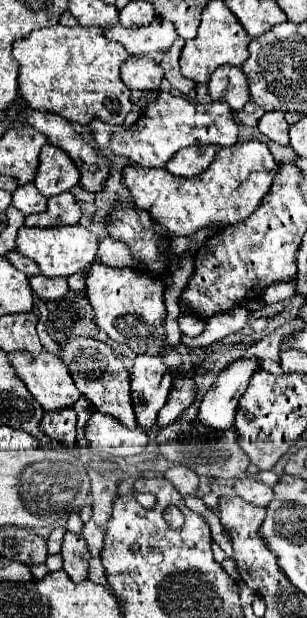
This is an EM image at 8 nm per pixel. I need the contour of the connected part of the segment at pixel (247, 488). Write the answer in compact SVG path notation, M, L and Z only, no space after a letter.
M239 477L239 479L235 481L233 491L235 491L241 499L245 499L245 501L249 501L249 503L253 503L253 505L259 505L259 507L267 507L267 505L271 503L273 495L275 495L271 487L267 487L267 485L261 483L261 481L255 481L255 479L251 479L251 477Z

